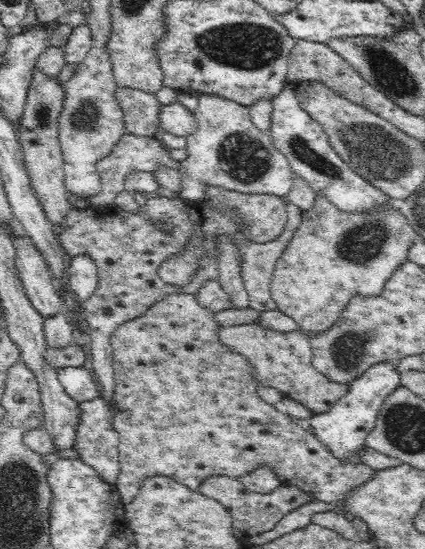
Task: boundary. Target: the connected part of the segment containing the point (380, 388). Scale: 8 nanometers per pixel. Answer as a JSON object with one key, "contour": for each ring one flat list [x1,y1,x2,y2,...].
{"contour":[[383,362,368,369,362,377,348,386,348,391,328,412,314,414,305,422,314,429,313,436,325,445,337,460,358,461,357,454,365,447,368,433,374,429,377,413,384,400,401,385,401,373,396,372,398,363]]}

